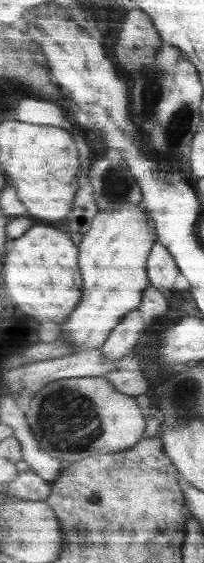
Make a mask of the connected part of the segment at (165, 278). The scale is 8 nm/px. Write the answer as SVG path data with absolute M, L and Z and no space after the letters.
M161 242L155 244L150 261L148 262L148 267L150 269L152 285L165 291L172 290L173 285L179 279L179 275L182 274L182 269L176 257Z

